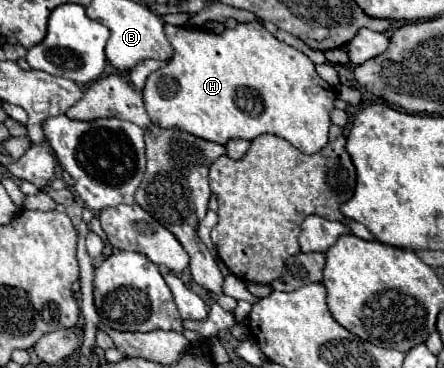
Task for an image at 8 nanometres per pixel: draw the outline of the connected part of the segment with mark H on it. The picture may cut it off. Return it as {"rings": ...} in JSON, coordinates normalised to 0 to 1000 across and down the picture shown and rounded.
{"rings":[[[581,60],[536,65],[527,82],[509,76],[500,92],[387,65],[374,65],[369,87],[392,130],[392,152],[369,185],[333,207],[320,245],[329,304],[351,342],[405,348],[486,391],[509,391],[527,375],[572,380],[586,364],[617,364],[649,380],[685,418],[712,418],[739,391],[739,348],[748,337],[743,299],[752,293],[757,250],[712,201],[707,168],[694,152],[622,109]]]}

